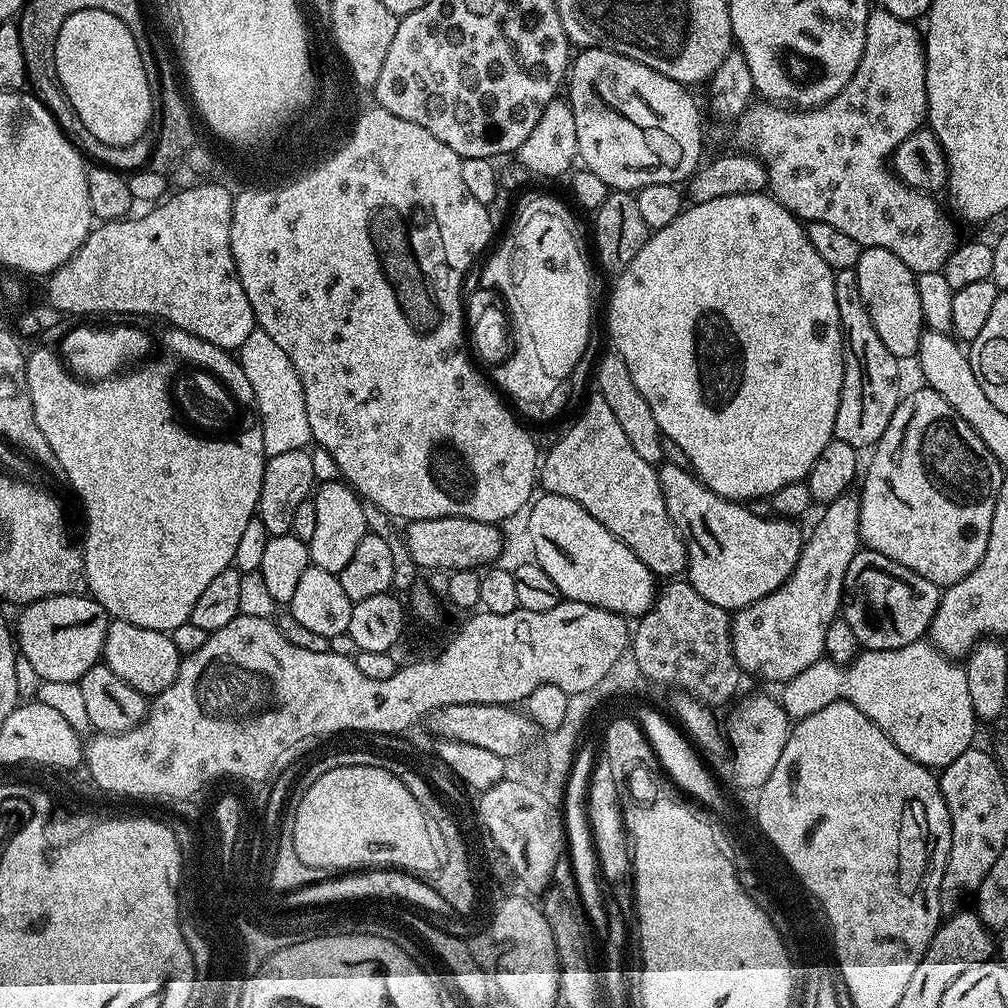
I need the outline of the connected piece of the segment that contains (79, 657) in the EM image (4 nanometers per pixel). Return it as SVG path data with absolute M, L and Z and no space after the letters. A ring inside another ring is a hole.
M91 595L51 596L27 605L20 616L20 625L15 625L14 636L18 641L19 655L34 670L38 670L41 681L77 683L90 670L90 666L101 663L104 654L104 639L108 633L110 617L108 611L93 600Z

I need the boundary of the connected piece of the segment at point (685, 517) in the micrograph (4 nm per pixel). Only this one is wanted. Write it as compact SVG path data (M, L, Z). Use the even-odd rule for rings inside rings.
M683 463L659 465L666 510L684 540L689 584L729 614L750 606L778 590L796 568L805 537L799 523L775 515L758 517L743 503L727 500L710 490Z

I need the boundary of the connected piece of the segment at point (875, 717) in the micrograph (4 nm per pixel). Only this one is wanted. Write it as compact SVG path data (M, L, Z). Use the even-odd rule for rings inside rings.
M927 639L914 642L910 646L902 646L898 650L861 651L851 664L843 670L841 665L833 664L827 658L821 658L812 668L802 670L794 678L790 678L784 685L784 693L779 694L778 700L783 705L785 714L793 721L804 720L818 707L816 700L816 676L829 676L840 683L839 695L849 700L874 726L878 726L914 762L924 765L925 768L943 770L954 762L963 751L973 747L976 736L978 719L971 706L967 674L959 663L953 662L944 653L936 649L935 644Z

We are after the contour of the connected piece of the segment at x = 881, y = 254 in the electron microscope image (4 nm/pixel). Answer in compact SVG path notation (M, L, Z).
M881 248L863 249L855 270L858 274L858 294L862 294L870 322L884 343L884 351L898 358L915 357L919 350L920 336L926 329L922 302L918 298L917 273L911 272L906 262L898 258L898 254L890 254L890 250Z

